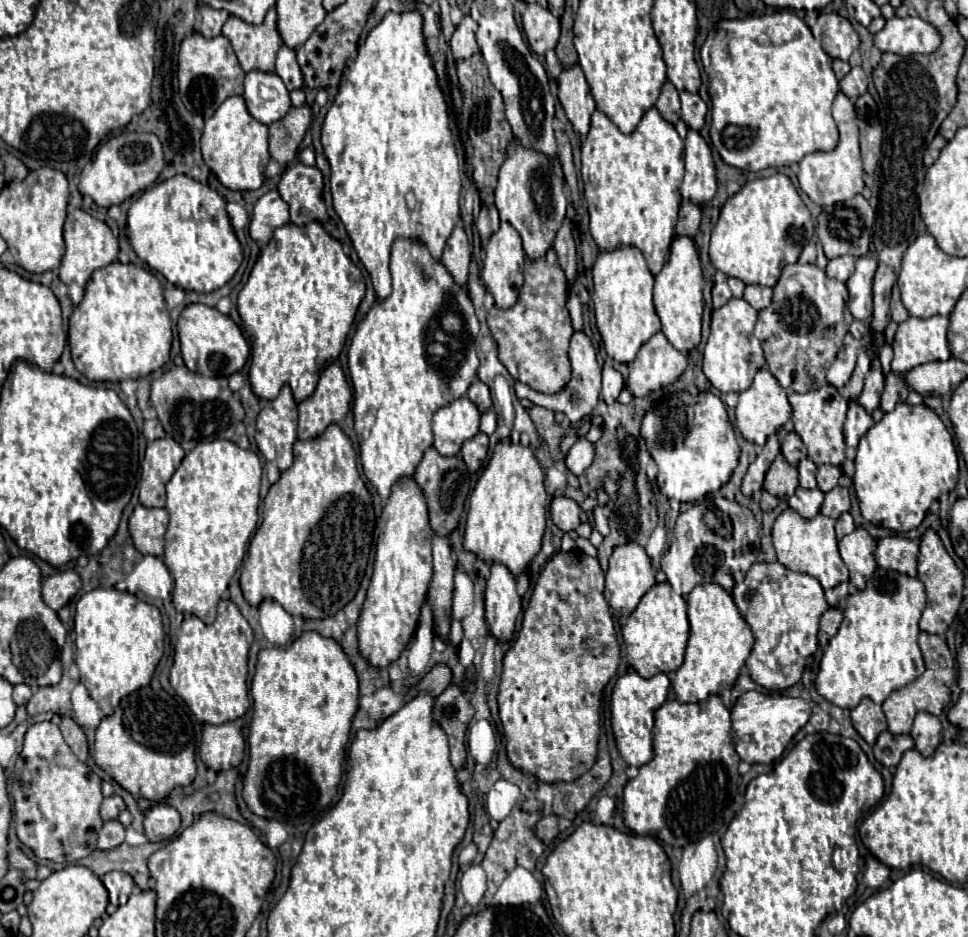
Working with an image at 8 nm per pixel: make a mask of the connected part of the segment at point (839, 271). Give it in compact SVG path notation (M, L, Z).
M843 255L843 257L835 257L827 263L827 275L831 279L837 279L837 281L847 281L851 277L851 273L855 271L855 257L851 255Z

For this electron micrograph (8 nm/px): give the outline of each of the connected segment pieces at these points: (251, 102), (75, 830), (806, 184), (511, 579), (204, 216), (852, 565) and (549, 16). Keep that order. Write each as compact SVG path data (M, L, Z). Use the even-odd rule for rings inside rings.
M259 69L249 71L245 77L243 97L249 113L265 125L279 121L279 117L291 109L289 91L277 73L265 73Z
M51 721L35 723L29 727L23 743L23 751L15 763L15 771L11 773L9 793L13 799L15 821L17 821L17 837L25 843L39 859L49 859L55 863L73 863L91 855L97 847L97 833L103 825L99 817L99 805L103 801L101 795L101 779L89 769L89 765L81 763L71 747L65 743L61 731ZM75 835L79 839L79 847L73 849L69 837Z
M837 93L833 101L833 119L839 127L841 141L829 153L809 153L799 163L799 185L801 189L817 203L817 205L831 205L839 201L847 201L859 195L865 187L863 183L863 167L861 167L861 153L859 153L859 131L855 123L855 105L845 93Z
M501 563L491 565L491 575L485 587L485 619L489 631L499 641L509 641L515 631L515 621L521 613L521 597L517 595L515 575Z
M175 175L143 191L143 195L129 207L129 213L127 213L129 241L135 253L139 255L139 259L143 259L151 269L163 273L169 283L185 291L197 291L197 293L215 291L235 275L235 271L243 261L243 249L231 227L225 205L227 201L211 187L201 185L199 181L187 175Z
M857 527L853 533L845 535L839 541L839 553L849 569L849 581L857 589L863 589L871 573L877 569L877 563L873 557L875 539L863 527Z
M529 3L521 17L521 23L527 41L537 55L545 55L547 49L553 49L557 45L559 19L549 9L543 9L537 3Z

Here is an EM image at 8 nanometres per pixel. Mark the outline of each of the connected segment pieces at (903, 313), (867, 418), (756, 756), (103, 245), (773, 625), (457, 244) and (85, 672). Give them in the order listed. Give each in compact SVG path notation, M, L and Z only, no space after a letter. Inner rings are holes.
M895 285L893 297L891 297L891 319L893 319L895 323L903 323L907 317L909 317L909 313L907 313L907 309L905 309L903 303L901 303L901 295L899 295L899 289L897 289L897 285Z
M851 401L849 411L847 411L847 421L845 421L845 443L847 443L847 447L855 449L859 437L863 433L867 433L867 429L871 429L871 425L875 425L873 417L859 405L859 401Z
M747 691L731 709L731 725L735 733L735 749L747 763L773 763L787 749L793 735L809 721L811 707L799 697L785 697L779 693Z
M73 209L67 213L67 221L65 221L65 255L61 259L61 267L59 267L59 279L69 285L69 283L77 283L81 287L85 287L87 279L91 277L91 273L103 265L109 265L113 261L117 261L119 253L119 243L117 237L113 235L113 231L109 229L107 223L91 217L87 211L83 209Z
M755 563L755 565L751 565L749 573L745 575L745 583L735 584L731 594L741 615L745 617L745 621L749 623L749 627L755 635L755 645L745 663L751 679L769 691L789 689L791 685L795 685L801 679L807 657L817 651L819 619L829 609L825 595L823 595L823 587L819 585L819 581L815 577L811 577L807 573L789 571L781 563Z
M457 225L445 243L441 263L455 277L455 281L459 281L459 285L465 287L467 285L467 273L469 273L469 261L471 261L469 241L467 241L463 225Z
M99 587L79 597L77 613L75 613L75 635L77 635L75 661L81 671L81 681L85 683L89 695L101 705L101 711L105 715L111 715L123 697L127 697L135 689L145 687L151 681L153 671L163 655L165 633L163 633L163 621L159 609L155 605L137 599L127 591L119 591L113 587L111 589Z

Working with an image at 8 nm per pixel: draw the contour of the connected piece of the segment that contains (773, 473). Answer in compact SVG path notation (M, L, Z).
M779 453L765 475L765 485L763 485L763 489L765 489L767 493L775 495L777 499L789 499L791 493L795 493L797 485L799 485L797 467L789 465L789 463L785 461L785 457Z

